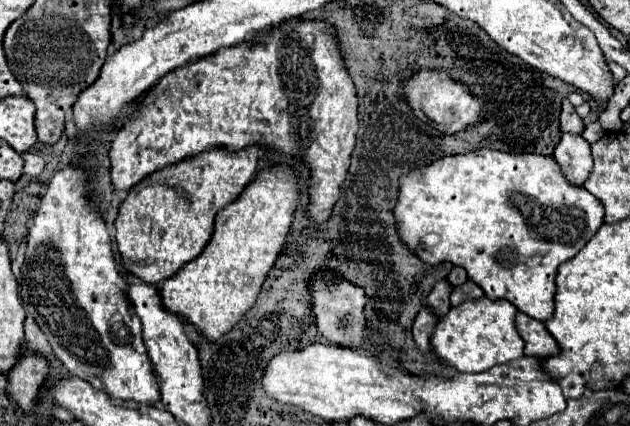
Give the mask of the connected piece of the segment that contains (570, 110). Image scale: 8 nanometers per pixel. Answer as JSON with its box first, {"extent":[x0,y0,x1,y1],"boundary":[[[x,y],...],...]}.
{"extent":[560,98,584,134],"boundary":[[[568,98],[562,100],[560,130],[562,130],[562,132],[572,132],[572,134],[580,134],[580,132],[584,130],[584,122],[582,122],[582,118],[576,114],[576,110],[574,110],[574,106],[570,104]]]}

